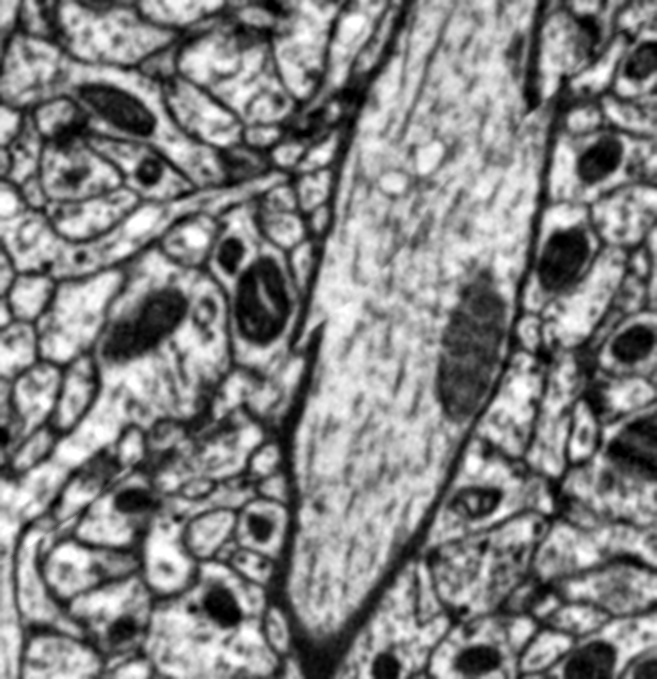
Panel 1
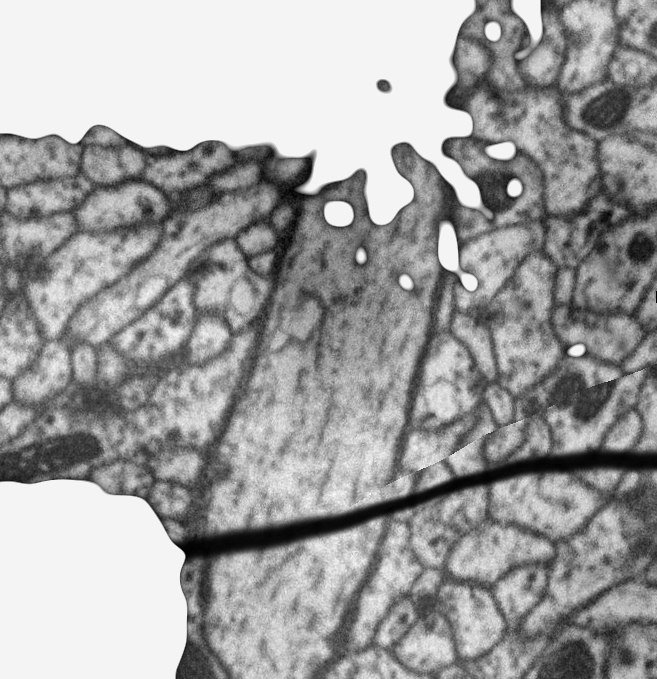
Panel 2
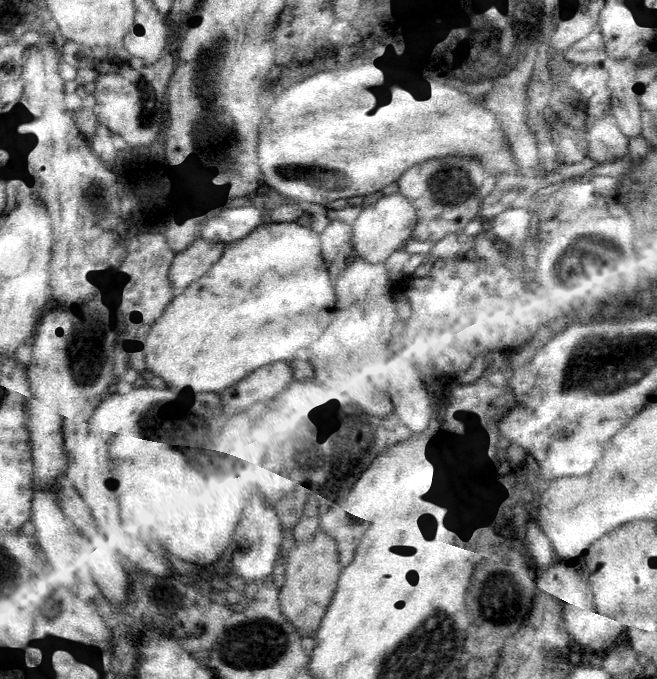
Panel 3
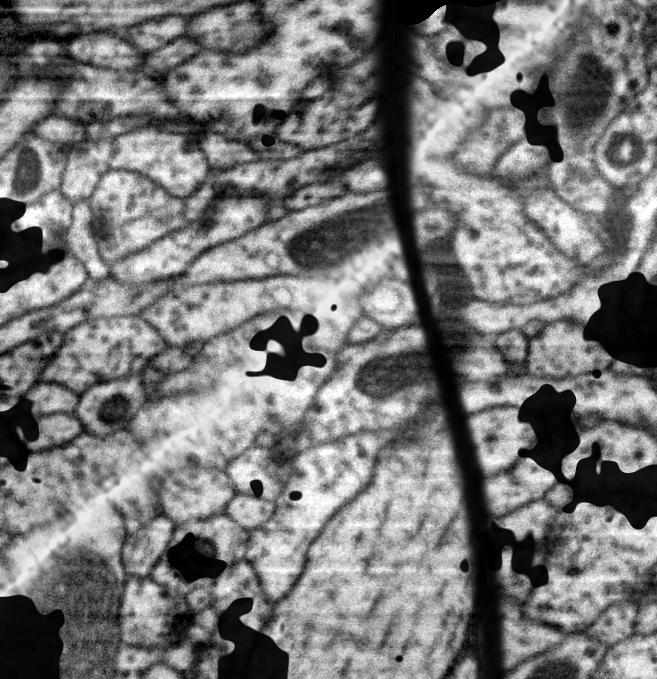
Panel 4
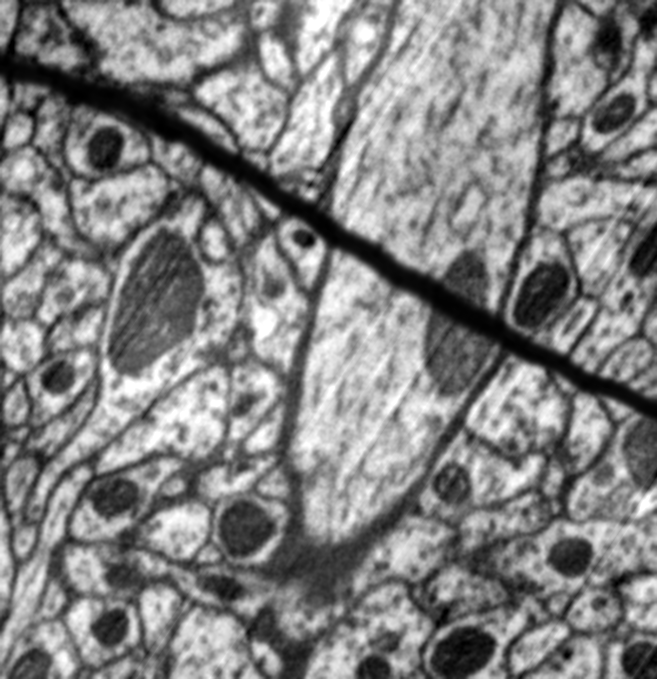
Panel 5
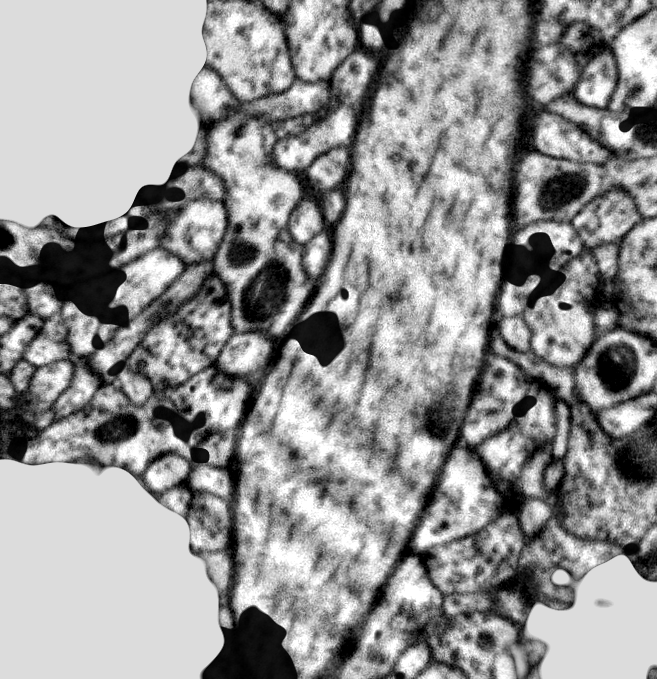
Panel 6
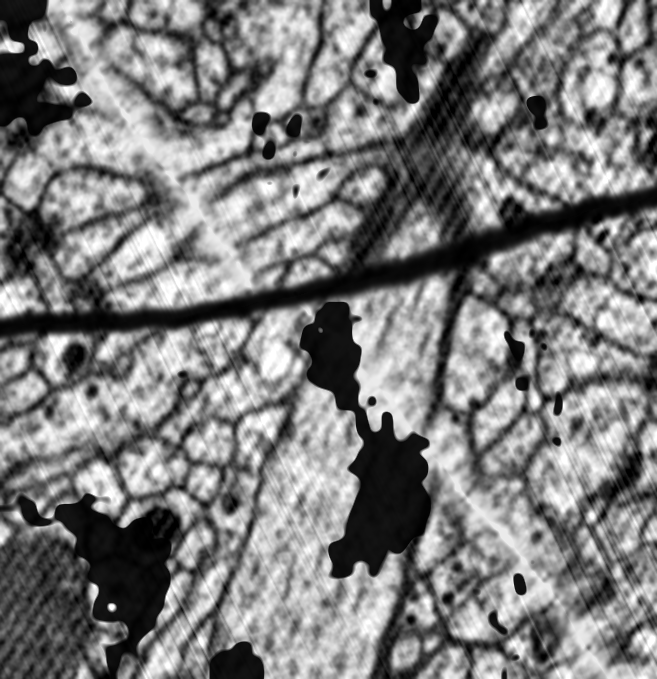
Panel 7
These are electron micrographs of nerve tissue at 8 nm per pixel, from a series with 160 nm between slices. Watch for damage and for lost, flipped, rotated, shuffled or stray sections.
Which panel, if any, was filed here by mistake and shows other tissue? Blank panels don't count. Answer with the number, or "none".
3

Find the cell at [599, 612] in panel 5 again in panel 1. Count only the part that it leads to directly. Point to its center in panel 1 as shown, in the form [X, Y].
[578, 619]

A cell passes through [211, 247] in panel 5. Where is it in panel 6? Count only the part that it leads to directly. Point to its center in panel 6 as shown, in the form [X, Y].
[196, 231]

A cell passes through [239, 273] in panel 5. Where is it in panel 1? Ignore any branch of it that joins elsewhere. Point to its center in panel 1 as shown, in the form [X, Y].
[167, 338]

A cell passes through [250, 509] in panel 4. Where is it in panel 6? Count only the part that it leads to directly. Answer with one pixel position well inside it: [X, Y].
[214, 481]

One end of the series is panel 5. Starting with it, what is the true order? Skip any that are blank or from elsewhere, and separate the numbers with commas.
5, 1, 6, 2, 7, 4

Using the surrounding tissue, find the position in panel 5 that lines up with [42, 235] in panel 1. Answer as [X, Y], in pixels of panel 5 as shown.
[70, 212]

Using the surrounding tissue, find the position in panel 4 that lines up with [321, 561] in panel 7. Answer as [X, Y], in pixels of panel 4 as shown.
[387, 601]

